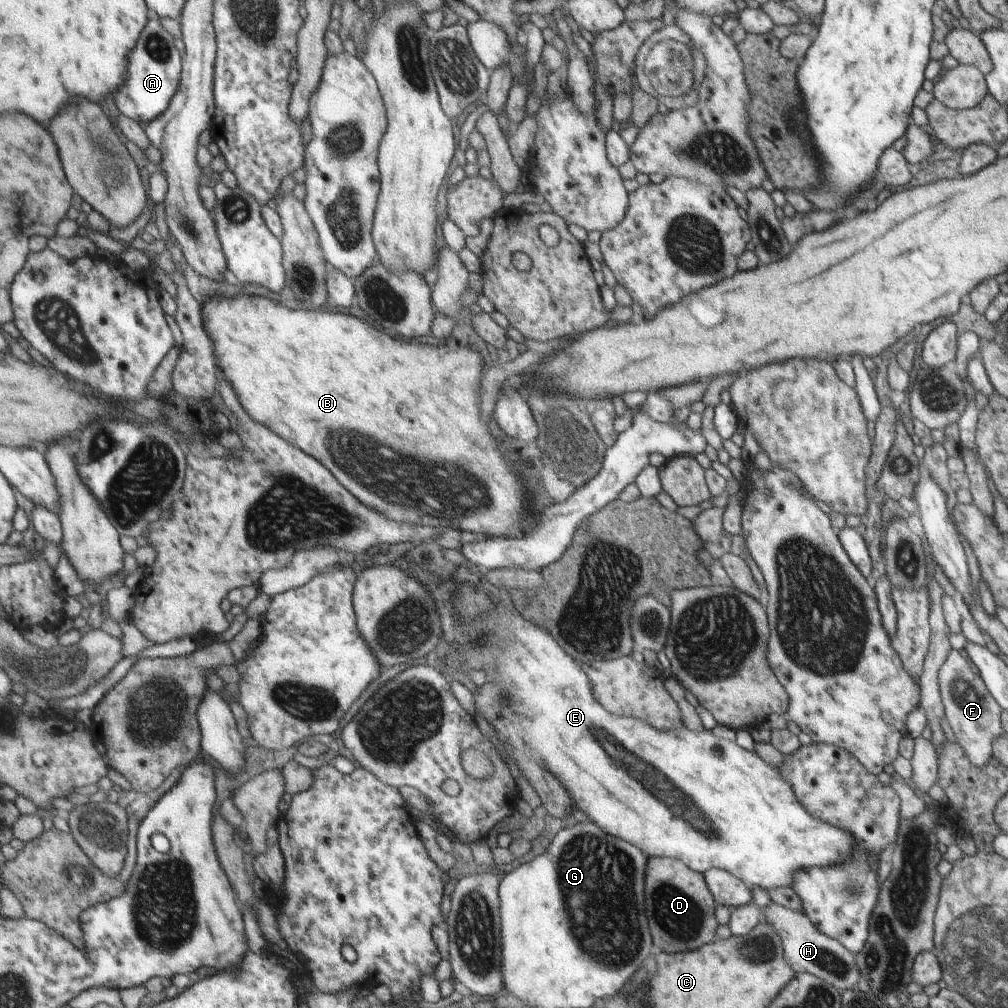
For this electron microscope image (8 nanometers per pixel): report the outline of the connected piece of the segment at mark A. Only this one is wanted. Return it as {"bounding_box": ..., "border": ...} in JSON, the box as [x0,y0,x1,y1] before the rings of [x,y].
{"bounding_box":[115,14,183,125],"border":[[[152,14],[148,26],[141,33],[137,48],[133,50],[133,56],[129,58],[129,80],[115,96],[121,113],[140,122],[141,125],[163,114],[179,88],[183,70],[181,64],[183,60],[179,50],[175,48],[175,38],[163,28],[159,16]]]}

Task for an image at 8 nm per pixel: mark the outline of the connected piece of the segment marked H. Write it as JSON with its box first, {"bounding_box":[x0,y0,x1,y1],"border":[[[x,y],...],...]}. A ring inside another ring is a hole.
{"bounding_box":[763,901,860,991],"border":[[[773,901],[763,907],[763,914],[765,923],[779,936],[784,959],[796,973],[808,972],[833,985],[838,991],[856,987],[860,971],[856,967],[855,954],[846,949],[840,941],[821,933],[801,911],[794,911]]]}

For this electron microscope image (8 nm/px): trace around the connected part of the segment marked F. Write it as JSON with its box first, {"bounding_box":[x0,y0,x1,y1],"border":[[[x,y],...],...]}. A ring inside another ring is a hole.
{"bounding_box":[937,650,1003,767],"border":[[[951,650],[946,661],[937,671],[938,687],[941,702],[944,708],[944,717],[952,729],[957,744],[973,765],[980,767],[993,758],[993,739],[1003,735],[1003,726],[1000,724],[1000,705],[993,700],[984,681],[975,672],[973,666],[956,650]]]}

